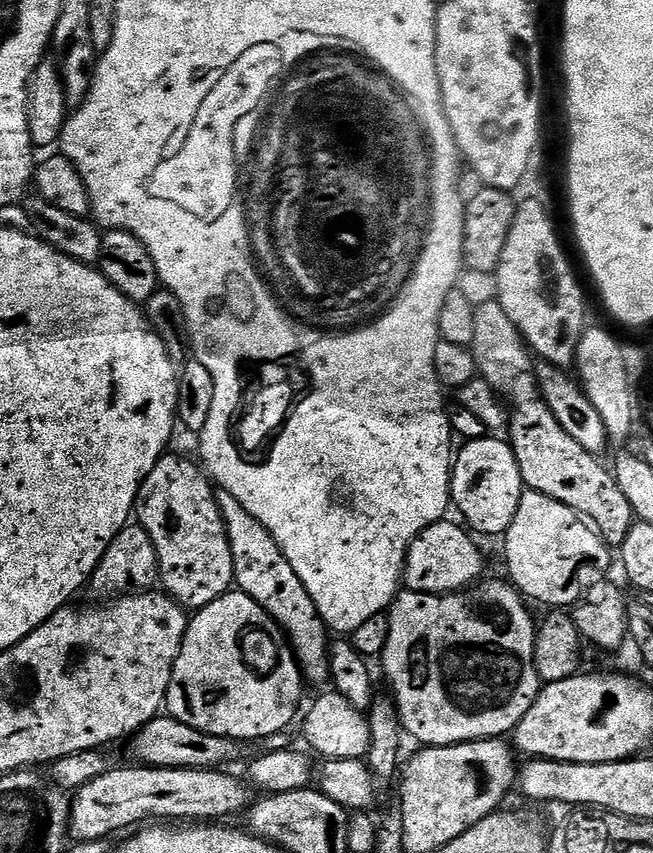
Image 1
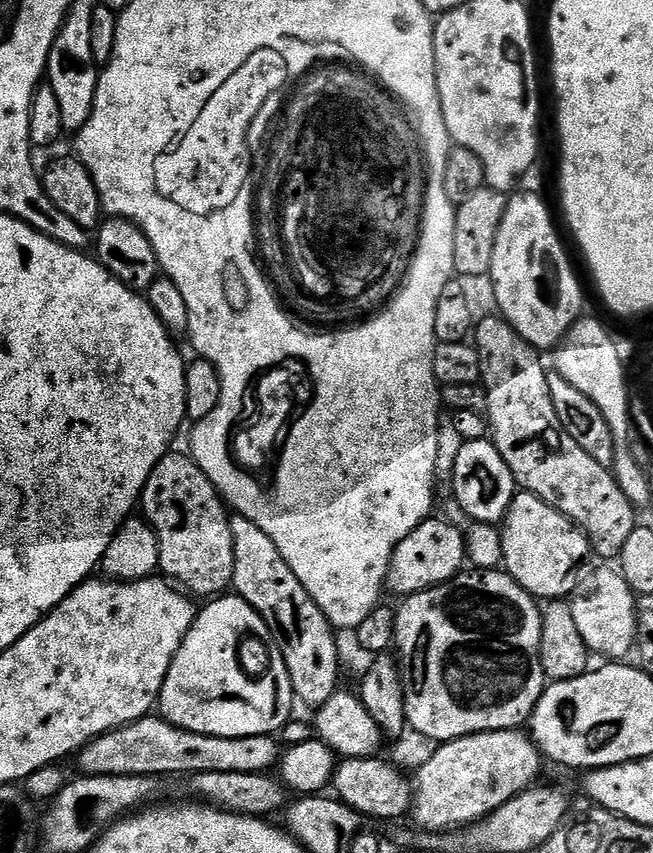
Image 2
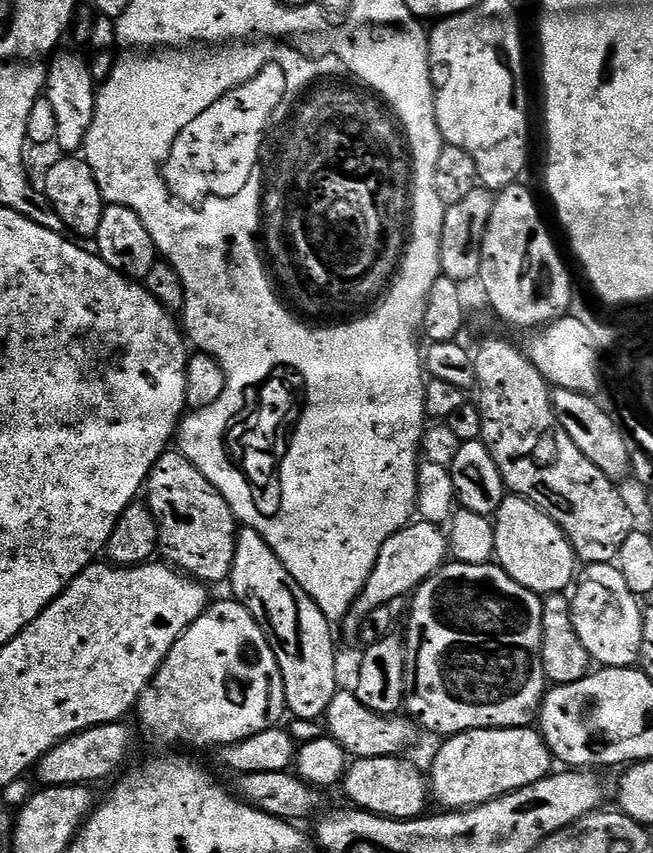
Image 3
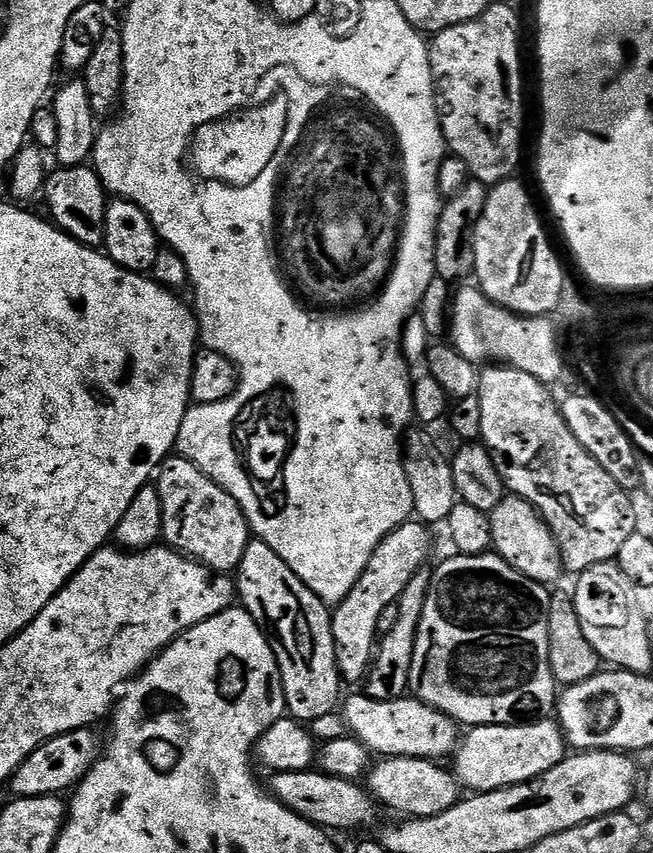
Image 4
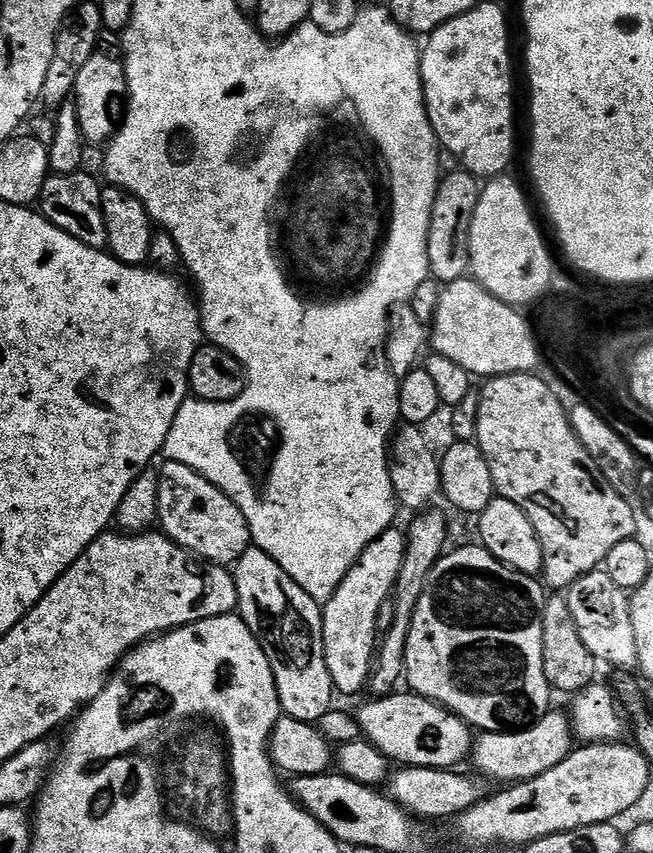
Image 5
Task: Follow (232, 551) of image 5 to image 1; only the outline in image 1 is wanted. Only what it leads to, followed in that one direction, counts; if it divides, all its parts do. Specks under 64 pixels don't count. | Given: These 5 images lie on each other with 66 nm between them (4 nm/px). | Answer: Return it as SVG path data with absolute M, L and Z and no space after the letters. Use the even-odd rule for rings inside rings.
M172 455L161 456L154 470L146 474L146 478L140 484L140 493L136 496L134 516L146 530L146 534L150 534L150 542L154 542L154 550L158 554L160 563L158 580L163 591L171 596L181 608L199 610L210 602L214 602L218 597L227 594L233 587L234 558L230 554L226 526L209 477L199 467L196 469L190 461Z

